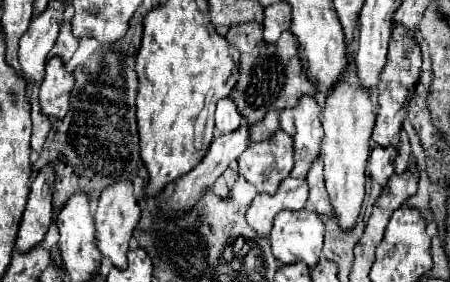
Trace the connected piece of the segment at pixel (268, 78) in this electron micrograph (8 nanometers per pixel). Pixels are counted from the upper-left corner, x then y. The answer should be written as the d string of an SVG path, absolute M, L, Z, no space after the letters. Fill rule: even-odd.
M239 23L229 27L227 35L225 35L227 43L233 45L239 53L239 81L235 85L235 89L231 91L231 99L235 101L241 117L245 119L247 125L259 123L267 111L271 109L287 109L297 105L297 97L309 93L315 95L315 85L311 85L311 81L305 77L301 61L297 57L297 39L293 37L291 31L285 31L275 43L273 43L273 55L263 57L261 55L261 23Z

